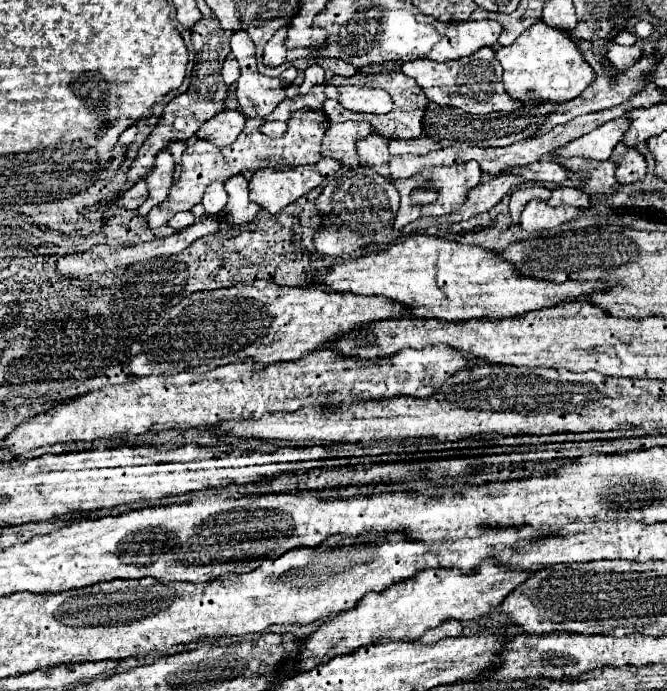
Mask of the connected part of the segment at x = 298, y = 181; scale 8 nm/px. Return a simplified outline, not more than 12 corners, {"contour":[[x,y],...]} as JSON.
{"contour":[[339,160],[293,170],[261,170],[249,196],[269,214],[281,212],[341,168]]}

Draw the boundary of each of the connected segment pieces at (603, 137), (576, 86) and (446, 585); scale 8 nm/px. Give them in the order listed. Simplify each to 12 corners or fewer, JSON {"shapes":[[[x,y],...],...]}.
{"shapes":[[[629,116],[557,148],[561,158],[607,160],[627,130]],[[535,22],[495,56],[523,104],[567,102],[595,70],[561,30]],[[485,560],[437,568],[305,638],[297,666],[381,640],[419,640],[445,620],[473,620],[527,580]]]}

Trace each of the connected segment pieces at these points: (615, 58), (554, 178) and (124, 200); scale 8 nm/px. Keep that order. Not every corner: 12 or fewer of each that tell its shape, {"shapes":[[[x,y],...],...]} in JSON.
{"shapes":[[[615,32],[607,40],[607,58],[617,70],[635,64],[644,52],[619,46]],[[547,158],[511,172],[529,182],[563,186],[569,170]],[[139,180],[115,208],[137,210],[147,198],[145,180]]]}

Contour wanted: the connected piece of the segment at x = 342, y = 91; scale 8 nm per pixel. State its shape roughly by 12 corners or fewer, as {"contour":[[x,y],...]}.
{"contour":[[339,88],[355,112],[385,114],[393,100],[383,88]]}

